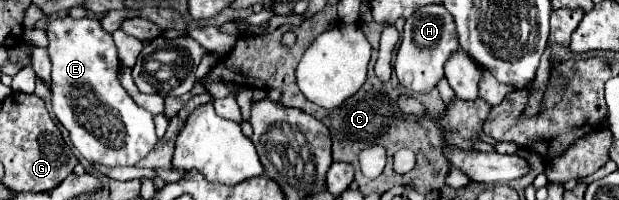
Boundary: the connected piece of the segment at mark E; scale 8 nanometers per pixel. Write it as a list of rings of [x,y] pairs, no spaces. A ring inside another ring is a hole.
[[[71,16],[51,18],[45,32],[49,40],[47,54],[51,60],[51,106],[55,118],[69,132],[71,144],[89,162],[103,166],[135,166],[157,146],[159,140],[155,136],[153,114],[137,106],[119,82],[119,58],[113,36],[101,28],[97,18],[73,20]]]

